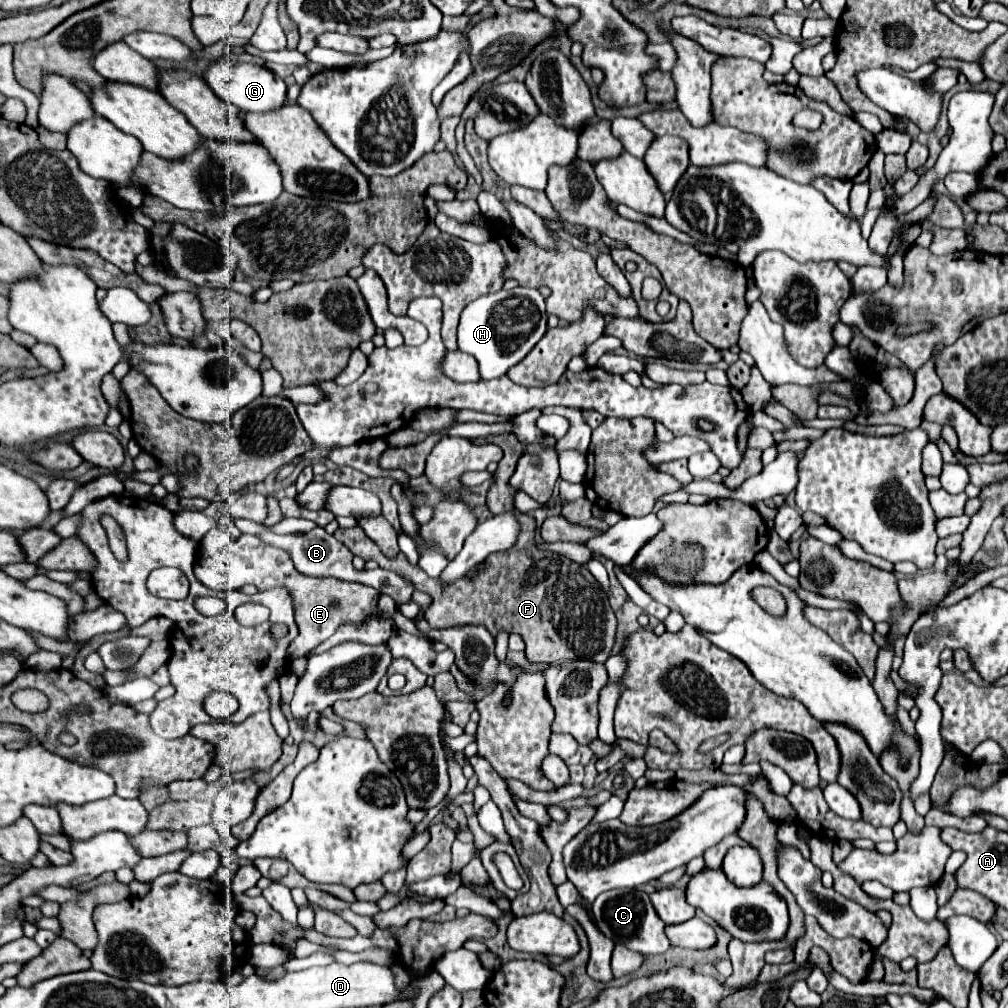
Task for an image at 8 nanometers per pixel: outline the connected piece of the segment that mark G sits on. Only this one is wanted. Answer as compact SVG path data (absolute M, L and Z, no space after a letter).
M221 58L205 68L203 80L209 84L209 88L229 102L231 106L243 110L243 112L269 112L271 108L279 108L285 104L285 82L275 72L267 70L265 66L247 64L247 62L233 62L231 58Z

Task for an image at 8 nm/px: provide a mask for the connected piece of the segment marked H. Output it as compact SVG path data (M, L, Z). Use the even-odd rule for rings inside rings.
M517 286L513 290L499 290L473 300L465 312L461 312L459 322L459 350L475 356L479 362L479 372L483 380L491 380L507 374L511 366L521 362L533 346L547 332L547 312L545 298L539 290Z

